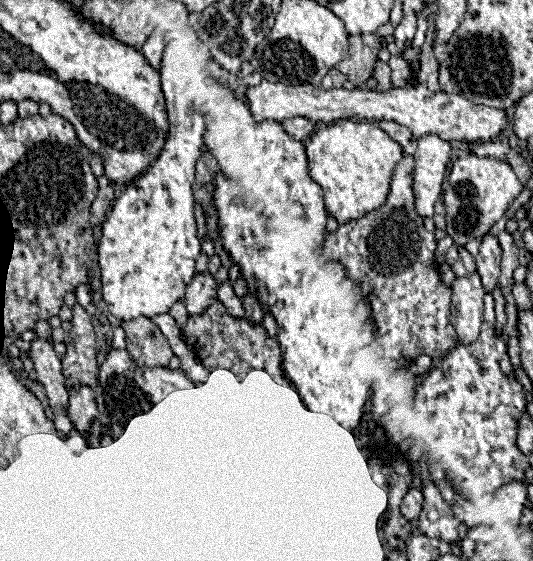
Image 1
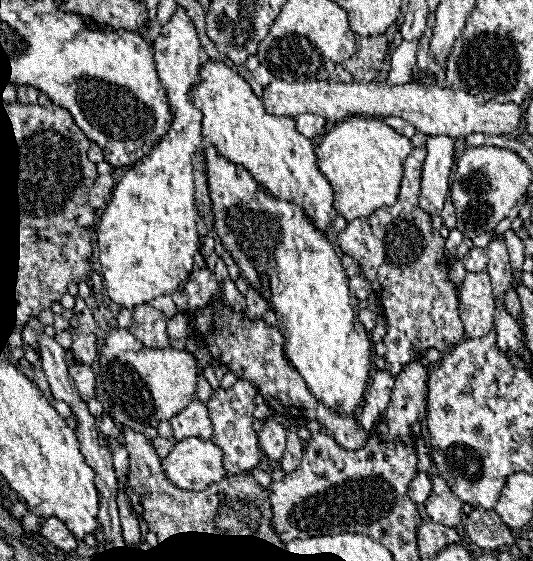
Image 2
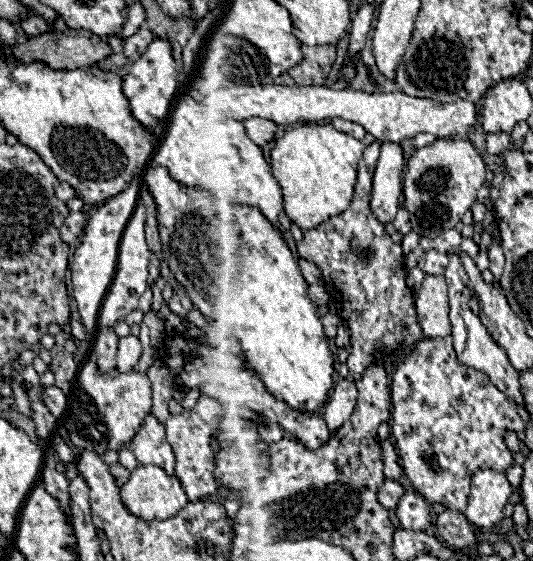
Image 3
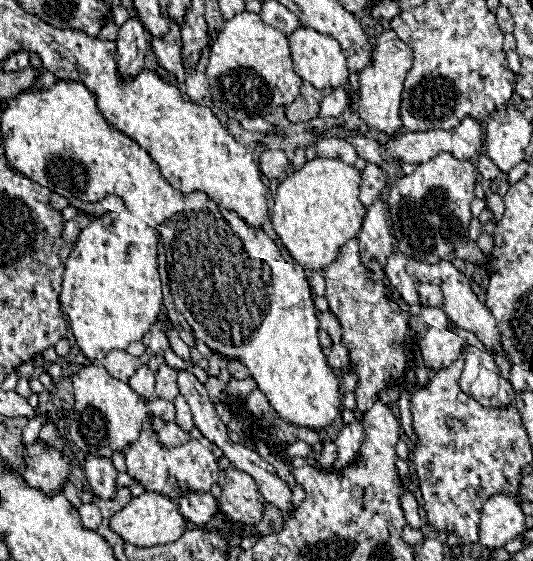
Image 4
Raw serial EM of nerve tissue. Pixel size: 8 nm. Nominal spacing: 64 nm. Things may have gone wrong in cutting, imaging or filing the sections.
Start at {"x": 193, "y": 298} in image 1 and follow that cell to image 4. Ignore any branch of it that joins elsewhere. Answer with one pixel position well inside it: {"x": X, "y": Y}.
{"x": 167, "y": 377}

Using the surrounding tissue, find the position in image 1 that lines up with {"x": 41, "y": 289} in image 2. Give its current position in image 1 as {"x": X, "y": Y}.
{"x": 40, "y": 301}

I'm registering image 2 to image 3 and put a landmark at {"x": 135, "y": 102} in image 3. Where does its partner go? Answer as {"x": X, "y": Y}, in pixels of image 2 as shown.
{"x": 163, "y": 63}

